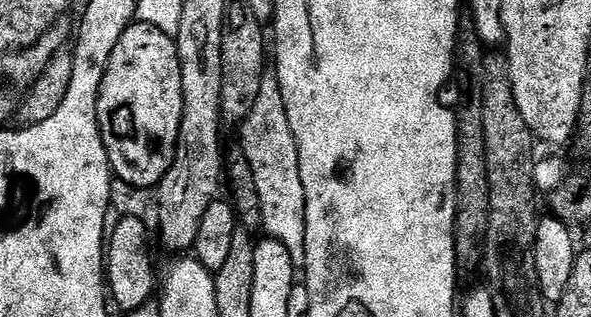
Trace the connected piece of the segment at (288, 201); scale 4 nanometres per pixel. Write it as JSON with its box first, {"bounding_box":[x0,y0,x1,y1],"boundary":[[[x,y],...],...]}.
{"bounding_box":[241,68,305,267],"boundary":[[[274,68],[263,70],[261,95],[253,111],[241,126],[243,154],[253,167],[253,179],[257,179],[257,195],[261,195],[263,233],[268,238],[282,241],[292,263],[302,267],[305,263],[305,187],[301,187],[301,163],[297,151],[297,139],[293,127],[289,127],[289,115],[285,115],[285,103],[281,99],[281,87]]]}

